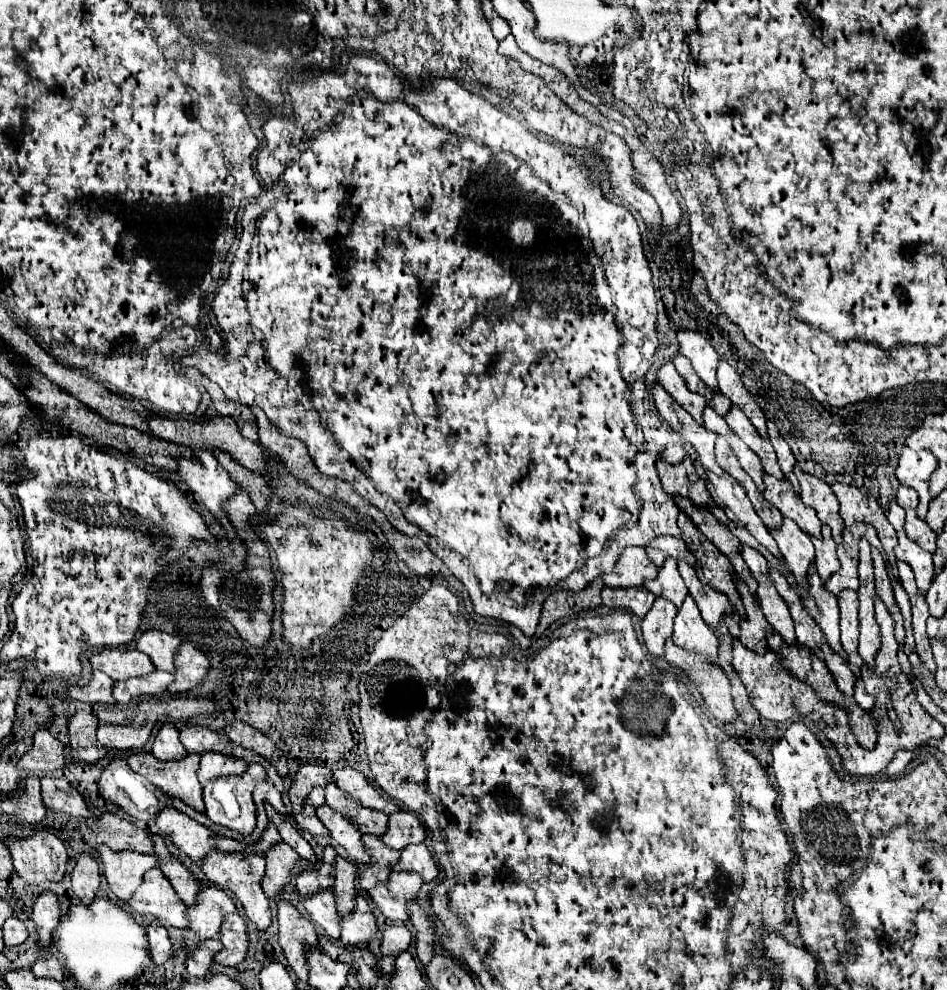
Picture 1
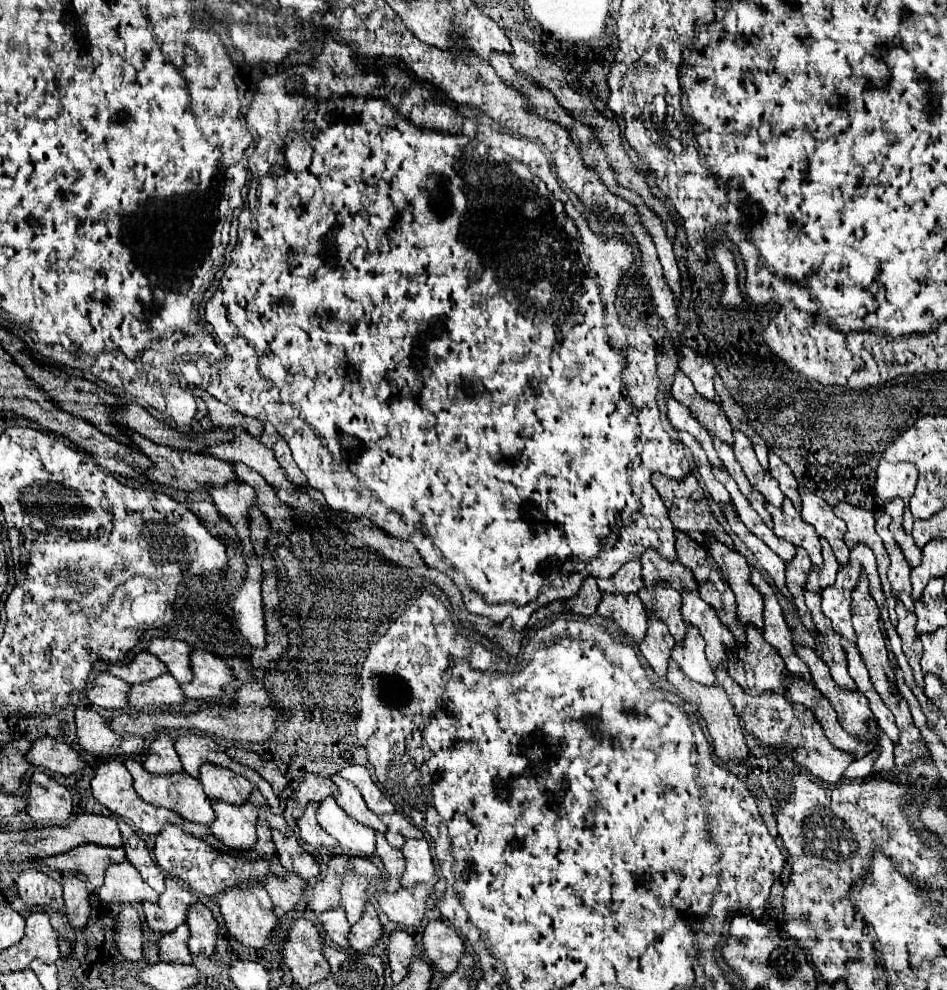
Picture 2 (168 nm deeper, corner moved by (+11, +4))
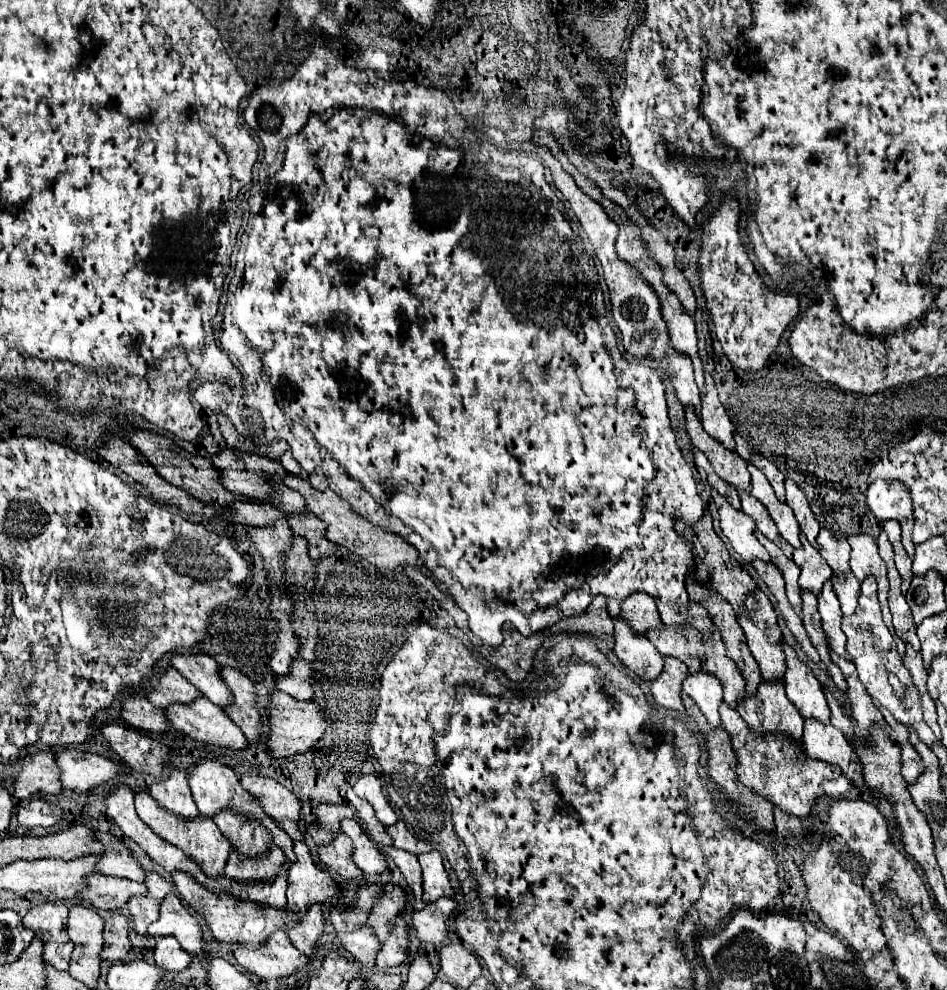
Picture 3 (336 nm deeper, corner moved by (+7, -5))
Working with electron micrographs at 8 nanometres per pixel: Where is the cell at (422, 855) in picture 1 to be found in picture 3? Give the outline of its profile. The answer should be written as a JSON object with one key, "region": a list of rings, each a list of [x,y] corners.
{"region":[[[432,850],[428,854],[420,854],[418,860],[422,866],[422,876],[424,876],[422,902],[434,902],[440,896],[452,896],[454,890],[448,882],[448,872],[444,870],[440,852]]]}

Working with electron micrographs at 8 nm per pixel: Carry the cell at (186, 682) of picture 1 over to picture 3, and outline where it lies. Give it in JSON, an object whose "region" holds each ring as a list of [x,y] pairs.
{"region":[[[220,668],[218,674],[222,682],[230,688],[234,698],[232,704],[222,708],[224,714],[228,714],[238,728],[242,728],[248,742],[256,742],[262,734],[262,720],[260,720],[260,712],[256,710],[254,684],[234,668]]]}

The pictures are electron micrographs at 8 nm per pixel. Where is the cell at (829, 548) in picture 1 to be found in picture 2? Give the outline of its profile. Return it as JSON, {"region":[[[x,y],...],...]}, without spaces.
{"region":[[[820,539],[822,543],[822,555],[824,555],[824,565],[820,569],[812,567],[806,589],[812,593],[822,593],[826,587],[830,587],[836,581],[836,573],[838,573],[838,561],[834,557],[834,553],[830,551],[830,545],[826,543],[826,539]]]}

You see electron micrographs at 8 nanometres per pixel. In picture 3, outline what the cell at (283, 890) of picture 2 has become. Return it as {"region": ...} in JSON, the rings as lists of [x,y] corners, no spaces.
{"region":[[[312,904],[300,918],[300,922],[296,922],[294,926],[286,928],[286,934],[290,938],[290,942],[306,956],[312,954],[312,948],[316,946],[320,934],[324,930],[324,918],[322,918],[322,908],[320,904]]]}

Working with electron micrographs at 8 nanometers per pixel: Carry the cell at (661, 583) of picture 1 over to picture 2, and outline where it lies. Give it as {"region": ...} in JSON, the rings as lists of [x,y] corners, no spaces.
{"region":[[[658,583],[658,587],[644,587],[638,597],[644,603],[644,609],[648,613],[654,613],[658,619],[662,619],[668,625],[670,635],[676,641],[684,639],[686,627],[682,621],[682,597],[678,591],[674,591],[672,587],[668,587],[666,583]]]}

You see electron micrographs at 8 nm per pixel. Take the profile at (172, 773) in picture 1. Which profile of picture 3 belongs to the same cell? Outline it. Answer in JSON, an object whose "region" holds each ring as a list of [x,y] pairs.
{"region":[[[138,790],[136,796],[134,796],[134,800],[136,800],[136,812],[138,812],[138,816],[140,816],[158,836],[162,836],[162,838],[168,840],[170,844],[182,848],[190,858],[198,860],[198,864],[202,864],[202,868],[204,868],[206,874],[210,874],[210,876],[222,874],[224,864],[226,864],[226,856],[228,856],[228,852],[230,852],[230,842],[228,842],[228,838],[218,830],[218,826],[214,824],[212,818],[208,818],[208,816],[198,816],[196,820],[194,820],[194,818],[192,818],[192,820],[186,820],[186,818],[182,818],[182,816],[176,816],[176,814],[168,812],[166,808],[162,808],[162,806],[148,794],[148,790]]]}

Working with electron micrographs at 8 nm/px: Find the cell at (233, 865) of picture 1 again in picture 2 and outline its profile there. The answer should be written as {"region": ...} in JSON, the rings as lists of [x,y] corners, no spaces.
{"region":[[[250,883],[246,887],[234,887],[218,897],[218,905],[230,937],[234,937],[238,943],[250,949],[268,949],[270,941],[274,939],[274,929],[278,927],[278,917],[274,915],[274,905],[262,885]]]}

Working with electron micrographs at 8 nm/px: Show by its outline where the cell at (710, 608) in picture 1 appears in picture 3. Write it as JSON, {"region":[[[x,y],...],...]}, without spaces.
{"region":[[[712,626],[708,632],[702,634],[702,646],[704,646],[704,668],[722,682],[726,704],[736,708],[736,700],[744,696],[746,680],[742,678],[742,672],[738,670],[734,660],[726,656],[726,646],[722,644],[722,636],[716,626]]]}

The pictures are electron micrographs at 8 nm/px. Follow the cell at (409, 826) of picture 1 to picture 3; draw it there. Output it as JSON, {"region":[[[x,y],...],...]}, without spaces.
{"region":[[[396,822],[396,824],[388,826],[386,832],[392,836],[396,848],[406,850],[406,852],[410,852],[410,854],[422,854],[422,852],[430,852],[430,850],[432,850],[426,842],[422,842],[422,840],[416,838],[414,834],[410,834],[404,822]]]}

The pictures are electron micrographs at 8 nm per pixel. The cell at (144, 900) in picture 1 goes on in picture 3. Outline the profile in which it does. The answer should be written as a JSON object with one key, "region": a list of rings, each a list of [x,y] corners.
{"region":[[[92,874],[88,876],[88,888],[82,890],[82,896],[100,910],[116,910],[124,908],[134,896],[146,896],[146,886],[126,878]]]}

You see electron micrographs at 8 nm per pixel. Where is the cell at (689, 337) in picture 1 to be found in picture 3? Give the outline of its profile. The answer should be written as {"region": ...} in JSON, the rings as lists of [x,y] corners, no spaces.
{"region":[[[708,388],[706,394],[702,396],[702,410],[700,410],[700,416],[702,416],[702,424],[704,424],[704,430],[716,438],[718,442],[722,442],[726,448],[734,450],[734,424],[732,420],[728,418],[722,402],[718,400],[718,392],[714,388]]]}

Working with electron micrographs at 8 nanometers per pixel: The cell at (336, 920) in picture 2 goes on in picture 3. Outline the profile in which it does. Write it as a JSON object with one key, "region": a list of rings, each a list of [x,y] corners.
{"region":[[[356,926],[354,930],[338,932],[338,938],[340,938],[342,946],[358,962],[362,962],[366,968],[374,968],[374,956],[376,956],[376,950],[378,950],[380,942],[374,938],[374,934],[370,932],[370,928]]]}

